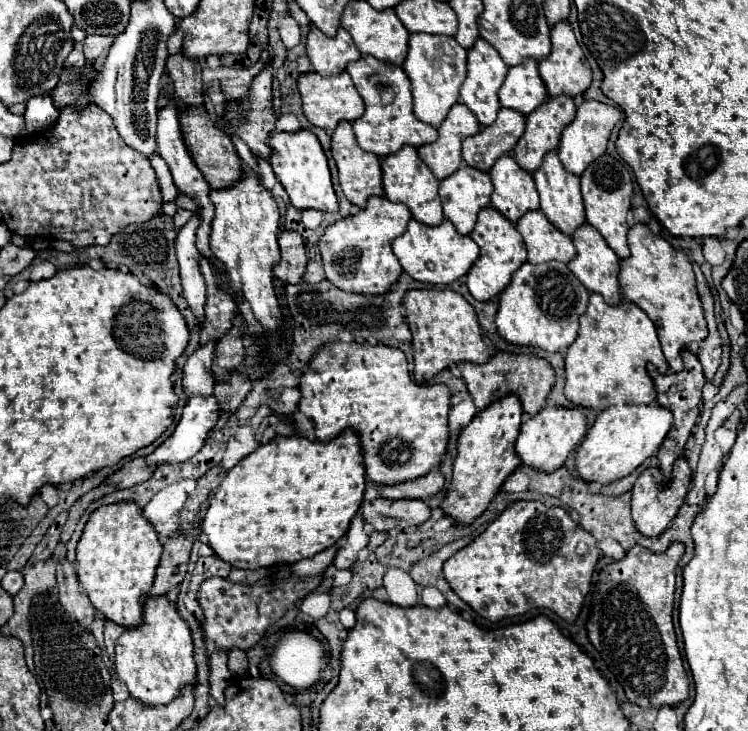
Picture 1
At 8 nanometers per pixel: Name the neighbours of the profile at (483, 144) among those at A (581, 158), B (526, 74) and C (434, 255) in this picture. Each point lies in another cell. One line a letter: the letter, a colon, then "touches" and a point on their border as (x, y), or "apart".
A: apart
B: touches (514, 110)
C: apart

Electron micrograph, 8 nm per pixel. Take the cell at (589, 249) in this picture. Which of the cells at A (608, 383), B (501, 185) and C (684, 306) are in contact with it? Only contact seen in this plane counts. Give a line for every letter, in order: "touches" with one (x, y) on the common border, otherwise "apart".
A: touches (605, 299)
B: apart
C: touches (618, 281)

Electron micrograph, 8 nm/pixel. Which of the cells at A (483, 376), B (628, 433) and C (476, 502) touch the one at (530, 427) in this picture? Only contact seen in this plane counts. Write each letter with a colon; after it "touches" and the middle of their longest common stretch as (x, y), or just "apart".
A: touches (539, 410)
B: touches (581, 440)
C: touches (514, 444)

